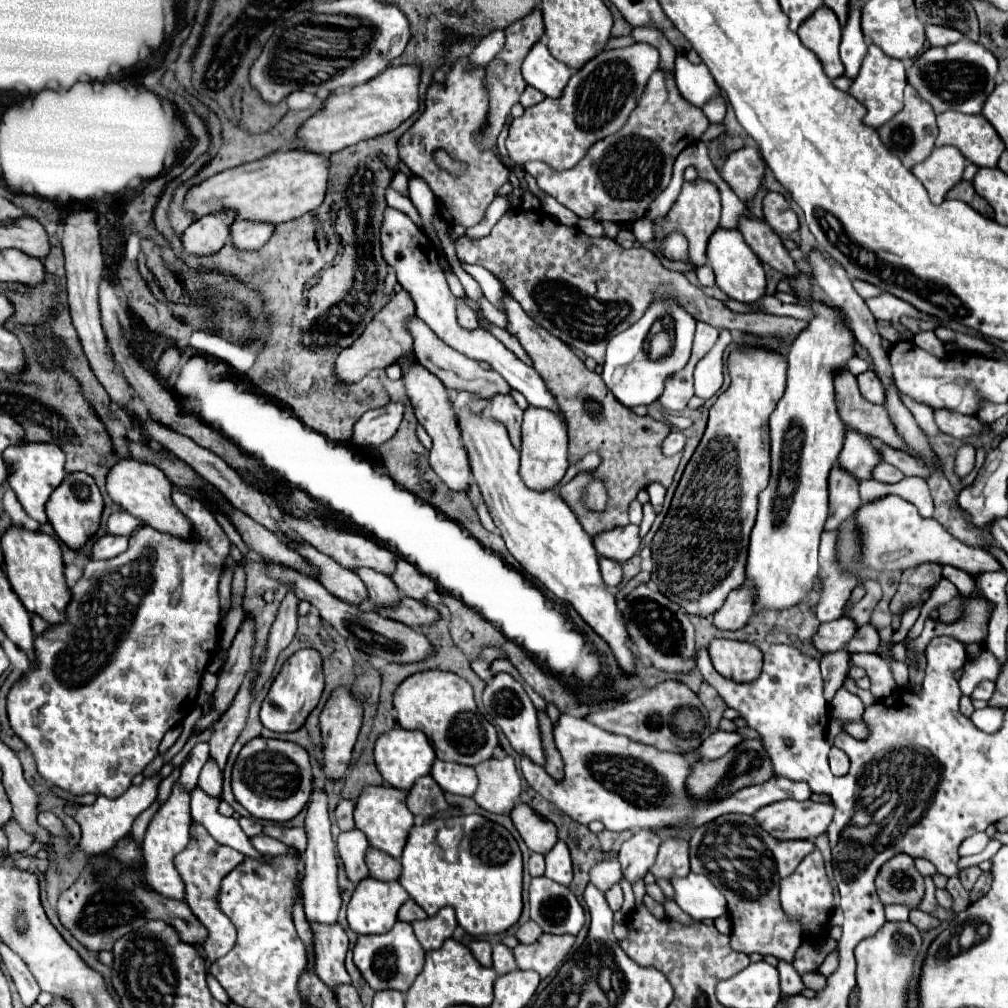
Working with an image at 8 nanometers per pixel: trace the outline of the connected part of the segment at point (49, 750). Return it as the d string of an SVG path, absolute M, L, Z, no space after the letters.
M174 490L172 500L178 506L178 510L190 518L194 532L202 536L202 540L180 540L170 534L156 532L154 528L142 526L138 532L130 538L130 548L122 552L116 558L110 560L90 560L84 576L78 580L78 584L72 588L72 600L68 604L68 620L64 624L50 626L50 630L42 636L36 636L36 664L30 666L30 672L20 678L20 682L10 690L8 694L8 718L12 724L12 730L26 742L26 746L32 750L38 772L52 784L72 794L104 794L108 798L118 798L128 790L132 784L132 778L144 770L148 762L152 762L158 756L158 746L162 736L172 730L176 724L180 724L190 710L196 704L196 696L200 690L200 680L206 672L206 666L212 662L214 654L220 648L220 602L218 602L218 582L222 574L222 560L230 552L230 540L224 534L222 526L214 518L214 514L194 496Z

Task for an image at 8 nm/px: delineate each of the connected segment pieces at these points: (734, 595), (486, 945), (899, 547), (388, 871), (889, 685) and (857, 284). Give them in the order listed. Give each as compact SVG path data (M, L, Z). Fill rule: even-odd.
M744 582L740 588L732 590L724 606L712 616L712 622L720 630L738 630L754 614L754 588L750 582Z
M474 940L470 944L470 950L472 950L472 954L476 956L476 960L482 966L492 966L492 946L490 946L490 942L486 942L486 940Z
M886 496L880 498L876 502L864 504L858 512L862 512L862 520L858 520L858 528L860 528L860 538L862 538L862 562L870 568L876 570L906 570L906 568L914 568L916 564L924 564L924 562L942 562L942 564L950 564L956 566L968 574L974 572L1002 572L1002 564L998 560L994 560L994 556L990 556L990 552L980 550L980 548L970 548L966 544L962 544L960 540L956 540L954 536L948 534L948 530L936 522L934 518L922 518L916 510L916 506L912 506L910 502L898 498L898 496Z
M368 848L368 852L366 852L366 864L368 864L370 876L378 878L378 880L384 880L384 882L398 880L400 870L402 870L396 858L392 858L386 852L376 850L376 848Z
M862 654L862 664L860 668L866 670L868 678L870 678L870 692L880 700L880 698L886 698L890 694L896 692L896 682L894 682L894 676L892 676L892 670L890 670L890 664L886 660L882 660L880 656L876 654Z
M852 280L852 286L854 286L854 290L866 300L866 298L872 298L872 296L878 296L882 290L878 290L878 288L874 288L874 284L866 284L866 282L862 282L862 280Z

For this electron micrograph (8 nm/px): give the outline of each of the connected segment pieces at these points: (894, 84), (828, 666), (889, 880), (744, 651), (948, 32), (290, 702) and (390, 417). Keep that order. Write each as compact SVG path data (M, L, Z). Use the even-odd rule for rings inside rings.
M870 44L868 52L862 60L860 66L860 74L856 76L856 80L850 86L850 96L854 96L860 104L866 106L866 116L864 116L864 124L878 128L880 124L884 124L886 120L890 120L890 116L898 114L902 110L902 92L906 86L906 72L904 72L904 64L884 56L884 52Z
M846 650L830 652L822 656L820 668L822 668L822 678L824 678L824 698L826 702L832 702L836 690L844 684L844 678L848 674L850 654Z
M898 854L882 866L876 888L884 906L902 904L916 910L924 898L924 878L916 870L914 860L906 854Z
M714 638L708 652L716 672L734 682L756 680L762 672L762 652L754 644Z
M926 26L926 40L930 46L948 46L958 40L962 40L962 34L954 28L942 28L942 26Z
M312 648L298 650L292 654L286 664L282 666L280 674L272 682L262 708L260 708L260 722L264 728L276 732L276 734L286 734L286 732L296 732L298 728L304 726L308 714L316 708L320 696L324 690L324 674L322 674L322 656L314 652Z
M390 402L382 408L370 410L354 426L352 442L356 446L380 446L396 434L402 418L404 418L402 402Z

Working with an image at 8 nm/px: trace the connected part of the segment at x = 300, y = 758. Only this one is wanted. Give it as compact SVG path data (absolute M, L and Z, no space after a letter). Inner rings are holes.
M258 736L250 740L240 750L240 756L232 768L232 790L236 800L254 818L272 820L272 822L288 822L306 806L312 794L312 780L314 776L312 776L312 764L310 764L308 752L294 742L278 740L278 738ZM254 758L260 758L260 764L252 762ZM266 760L272 760L272 762L266 762Z

